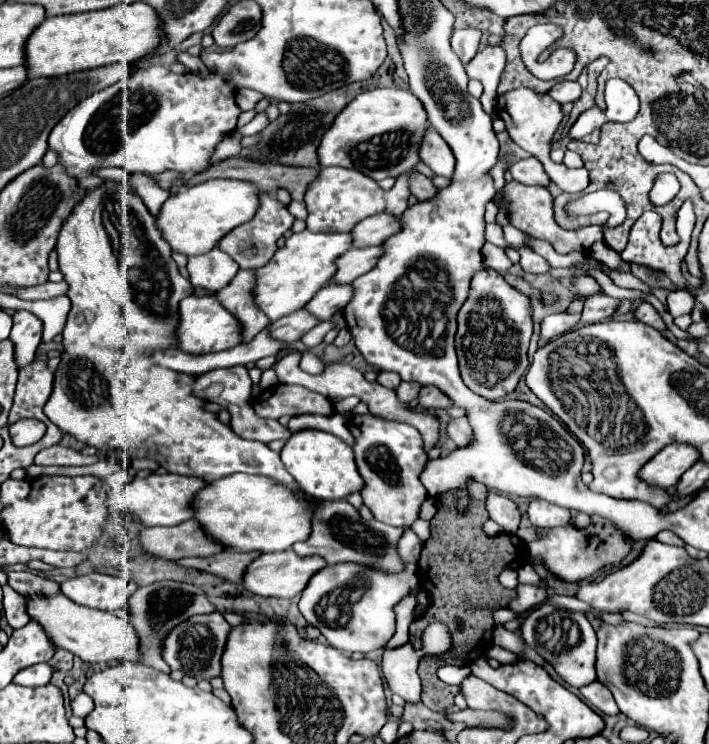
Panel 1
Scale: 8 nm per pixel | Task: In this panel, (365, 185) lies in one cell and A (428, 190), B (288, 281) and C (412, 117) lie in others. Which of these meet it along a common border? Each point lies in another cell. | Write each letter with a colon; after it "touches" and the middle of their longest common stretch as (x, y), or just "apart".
A: touches (409, 184)
B: touches (327, 232)
C: touches (351, 169)

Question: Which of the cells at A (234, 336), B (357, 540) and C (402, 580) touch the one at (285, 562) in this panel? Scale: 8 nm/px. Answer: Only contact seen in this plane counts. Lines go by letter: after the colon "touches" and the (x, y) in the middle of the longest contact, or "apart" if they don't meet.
A: apart
B: touches (310, 555)
C: touches (311, 577)

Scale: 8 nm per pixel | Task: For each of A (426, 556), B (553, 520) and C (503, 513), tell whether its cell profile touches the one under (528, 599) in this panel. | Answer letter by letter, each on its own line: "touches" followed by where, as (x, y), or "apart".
A: touches (512, 598)
B: apart
C: apart

